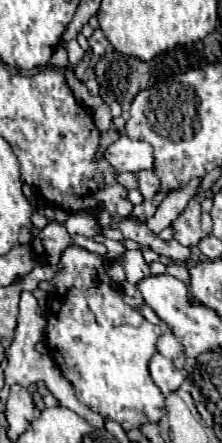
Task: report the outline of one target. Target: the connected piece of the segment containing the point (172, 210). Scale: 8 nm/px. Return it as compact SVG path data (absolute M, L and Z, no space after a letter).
M193 179L191 183L187 183L187 187L183 187L183 189L179 189L179 191L171 191L171 193L161 201L157 213L155 213L151 219L147 219L147 227L149 227L153 233L157 233L157 235L159 235L165 227L169 227L169 225L183 213L183 209L187 207L189 199L193 199L193 195L197 193L199 185L201 185L201 179Z

